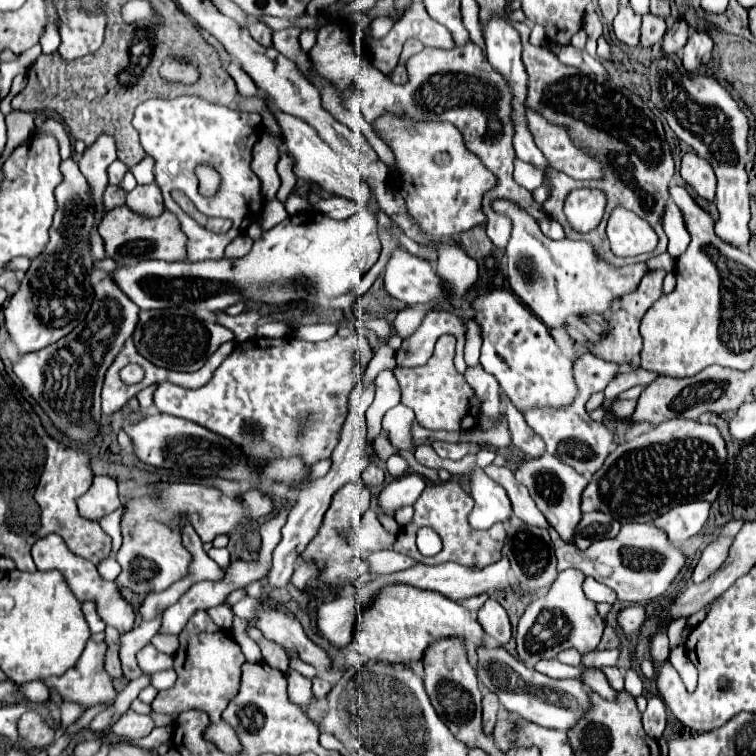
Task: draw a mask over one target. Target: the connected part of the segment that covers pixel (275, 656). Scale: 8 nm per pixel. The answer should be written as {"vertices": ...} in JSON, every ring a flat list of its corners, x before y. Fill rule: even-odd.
{"vertices":[[253,628,247,630,247,636,253,638,253,640,259,644,265,664,269,664,271,668,277,668,277,670,281,670,281,672,285,672,285,670,289,668,289,656,287,656,287,652,283,650,283,646,271,642,271,640,265,640,263,634,261,634,259,630,253,630]]}

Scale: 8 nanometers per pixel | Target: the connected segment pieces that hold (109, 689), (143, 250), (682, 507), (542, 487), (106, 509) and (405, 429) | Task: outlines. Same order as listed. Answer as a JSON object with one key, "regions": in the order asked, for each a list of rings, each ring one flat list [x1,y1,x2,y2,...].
{"regions":[[[89,640,79,662,61,678,47,678,45,684,49,690,57,690,63,700,73,700,87,708,99,702,107,702,111,706,115,700,115,690,111,676,103,668,105,650,105,642]],[[117,206,103,218,99,226,99,234,105,242,105,252,119,266,129,266,141,260,187,260,187,236,183,234,179,220,169,210,163,210,159,218,143,218,135,214,129,206]],[[703,500,679,504,665,512,661,518,655,518,653,524,659,526,667,534,667,538,671,538,671,542,679,544,681,540,687,540,689,536,701,532,709,516,709,506,711,504]],[[539,456,539,458,527,458,515,468,515,478,525,484,531,492,531,496,537,502,537,508,543,512,547,522,559,532,559,536,565,542,571,542,575,528,581,520,581,492,587,486,587,478,581,476,577,470,571,470,571,466,559,462,555,456]],[[95,476,91,488,77,499,79,514,89,520,101,520,105,514,121,508,117,482,109,476]],[[395,406,385,412,383,428,395,446,399,446,399,448,409,446,409,426,413,420,415,420,415,416,407,406]]]}

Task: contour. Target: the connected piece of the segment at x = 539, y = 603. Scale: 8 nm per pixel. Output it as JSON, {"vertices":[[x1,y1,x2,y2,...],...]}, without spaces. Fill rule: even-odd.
{"vertices":[[579,570,559,572,559,576,553,582,551,590,543,598,537,598,537,600,533,600,527,606,527,610,521,616,519,626,517,626,517,658,521,662,525,662,529,666,535,666,543,658,557,658,557,654,561,650,565,650,565,648,577,648,581,654,587,654,587,652,591,652,591,650,597,648,597,644,601,642,601,634,605,630,605,622,597,614,595,602,587,600,587,596,583,594,583,588,581,588,583,580,585,580,585,574,581,574]]}

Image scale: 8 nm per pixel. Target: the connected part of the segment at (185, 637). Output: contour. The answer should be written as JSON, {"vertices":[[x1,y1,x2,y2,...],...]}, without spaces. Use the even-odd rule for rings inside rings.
{"vertices":[[199,610,191,616,185,630,179,634,179,650,175,654,175,672,179,674,179,678,173,688,161,690,157,694,151,708,161,714,181,714,185,710,207,712,211,723,204,732,205,739,227,754,239,754,241,744,237,734,222,720,221,712,239,692,243,662,245,658,241,646,233,640,233,636,229,636,227,630,219,628,205,610]]}

